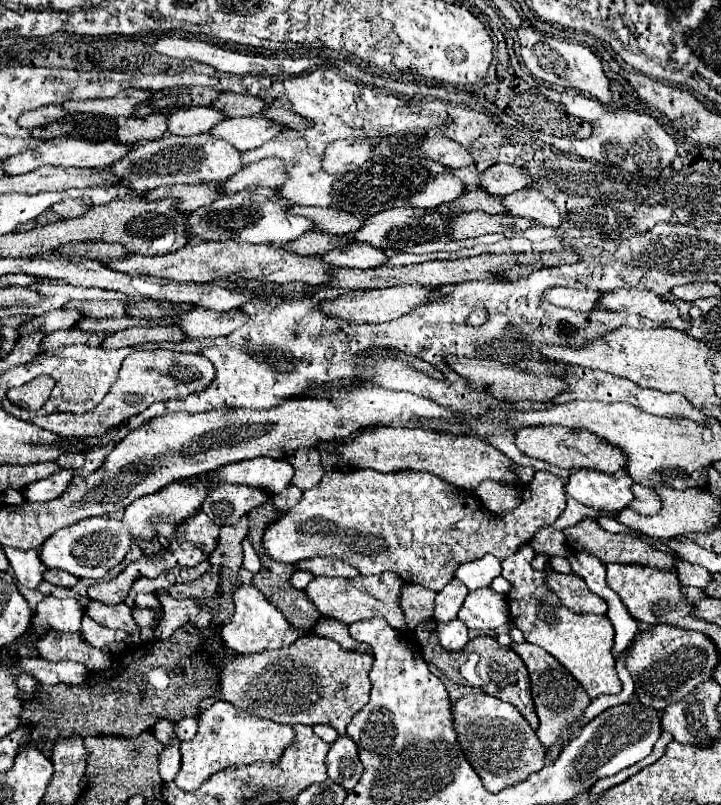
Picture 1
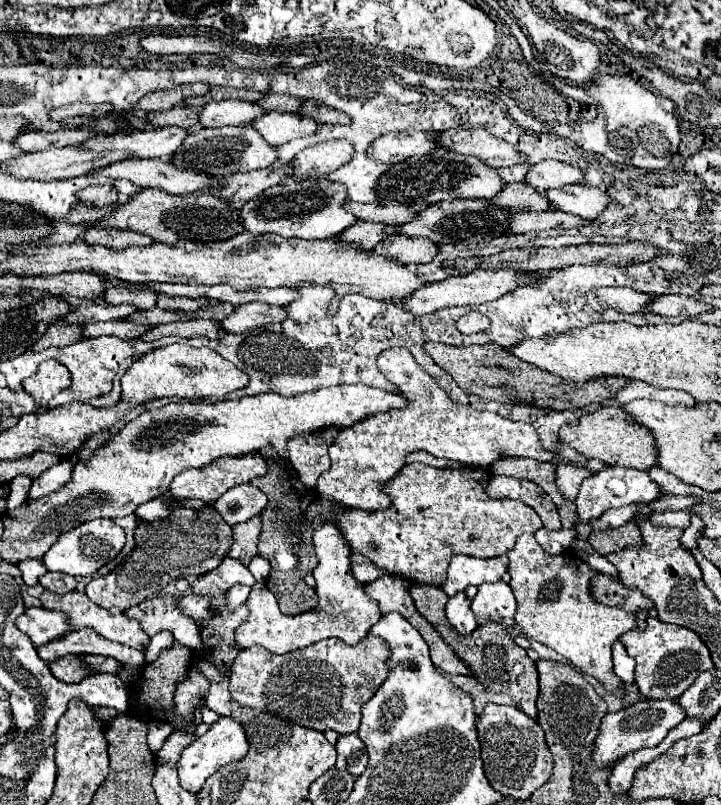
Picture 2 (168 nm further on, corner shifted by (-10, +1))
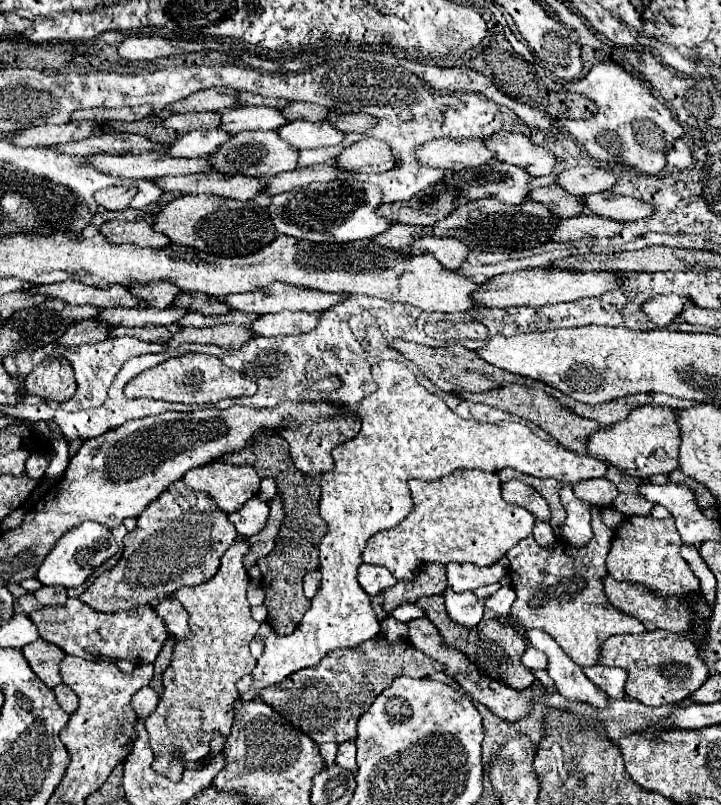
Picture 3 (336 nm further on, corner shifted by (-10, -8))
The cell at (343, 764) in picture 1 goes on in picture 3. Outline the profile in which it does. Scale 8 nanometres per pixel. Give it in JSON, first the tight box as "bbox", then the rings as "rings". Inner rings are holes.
{"bbox":[336,742,356,772],"rings":[[[344,742],[338,744],[338,756],[336,756],[336,764],[354,772],[356,770],[356,744],[354,742]]]}

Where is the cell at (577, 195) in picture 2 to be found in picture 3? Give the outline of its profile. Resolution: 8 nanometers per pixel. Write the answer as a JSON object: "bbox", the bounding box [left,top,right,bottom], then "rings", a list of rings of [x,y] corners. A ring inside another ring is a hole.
{"bbox":[584,192,654,220],"rings":[[[598,192],[592,196],[584,196],[586,210],[596,214],[596,216],[606,216],[612,220],[640,220],[640,218],[650,218],[654,214],[654,206],[636,198],[626,198],[616,192]]]}

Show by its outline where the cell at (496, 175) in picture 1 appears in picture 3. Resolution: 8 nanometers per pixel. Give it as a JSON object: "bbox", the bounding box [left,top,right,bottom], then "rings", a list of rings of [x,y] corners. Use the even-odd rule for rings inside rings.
{"bbox":[558,166,618,196],"rings":[[[576,166],[568,168],[560,174],[558,182],[566,192],[576,196],[588,196],[604,190],[612,190],[612,186],[618,182],[616,174],[598,168],[598,166]]]}

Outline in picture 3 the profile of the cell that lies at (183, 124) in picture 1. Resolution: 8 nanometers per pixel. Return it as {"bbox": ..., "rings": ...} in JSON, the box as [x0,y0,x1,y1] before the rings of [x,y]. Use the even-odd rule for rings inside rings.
{"bbox":[220,106,288,134],"rings":[[[240,106],[234,110],[222,110],[220,128],[236,134],[240,130],[278,130],[284,124],[288,124],[288,120],[276,108]]]}

